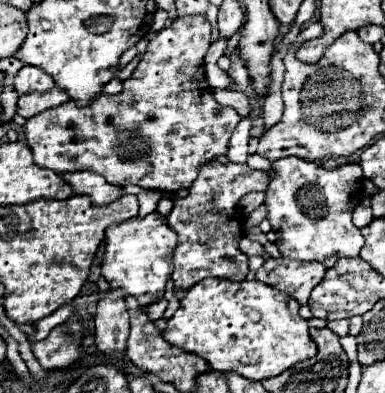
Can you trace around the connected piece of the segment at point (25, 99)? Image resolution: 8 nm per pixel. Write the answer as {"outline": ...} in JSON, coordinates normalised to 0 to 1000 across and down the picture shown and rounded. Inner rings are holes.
{"outline":[[[148,219],[127,234],[55,239],[49,265],[44,265],[44,290],[60,300],[75,300],[75,295],[91,295],[96,285],[112,285],[122,275],[143,275],[174,254],[179,254],[179,239]]]}

